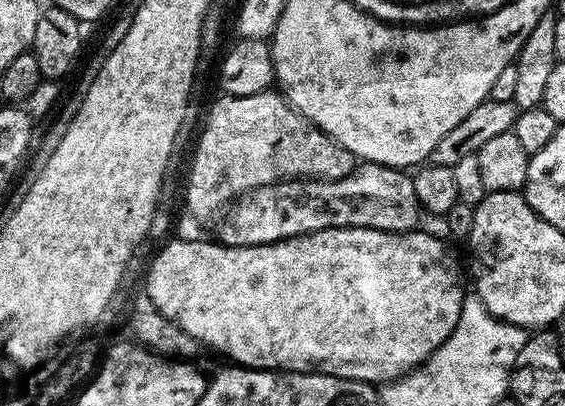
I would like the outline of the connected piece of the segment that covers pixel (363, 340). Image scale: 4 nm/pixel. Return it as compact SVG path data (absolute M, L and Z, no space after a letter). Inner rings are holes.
M327 228L326 230L318 230L310 234L302 234L301 236L291 236L285 240L279 240L273 244L255 244L254 246L232 246L231 244L222 244L208 240L172 240L156 257L152 260L152 265L148 268L148 296L152 299L151 307L165 315L170 322L176 323L197 339L205 349L213 348L216 352L221 352L224 356L229 356L229 361L235 362L237 365L245 368L259 368L261 370L287 370L289 372L324 372L327 376L337 376L338 378L346 378L347 380L361 380L364 384L373 386L383 385L389 380L395 380L411 372L412 369L420 367L429 356L434 354L434 350L438 350L438 346L442 346L446 342L446 338L450 338L450 334L454 334L454 330L458 326L458 318L462 314L462 306L466 289L460 281L460 268L456 265L456 260L452 256L444 253L444 244L436 236L431 236L428 232L420 232L421 230L413 230L410 232L387 232L386 230L374 230L373 228Z

